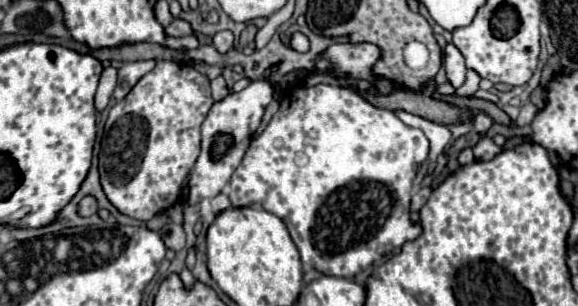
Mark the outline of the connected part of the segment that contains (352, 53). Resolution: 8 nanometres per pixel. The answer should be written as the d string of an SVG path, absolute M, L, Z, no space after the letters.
M331 44L321 52L321 58L331 62L329 70L332 72L346 73L351 78L360 80L380 79L372 72L373 64L381 60L381 48L377 48L377 44Z

